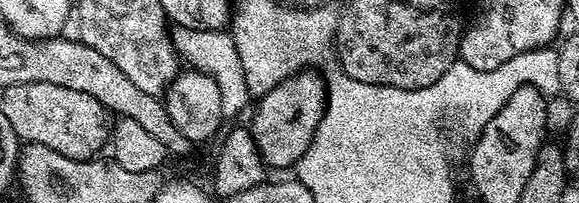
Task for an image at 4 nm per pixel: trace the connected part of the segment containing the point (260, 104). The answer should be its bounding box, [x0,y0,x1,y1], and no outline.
[251,71,327,170]

